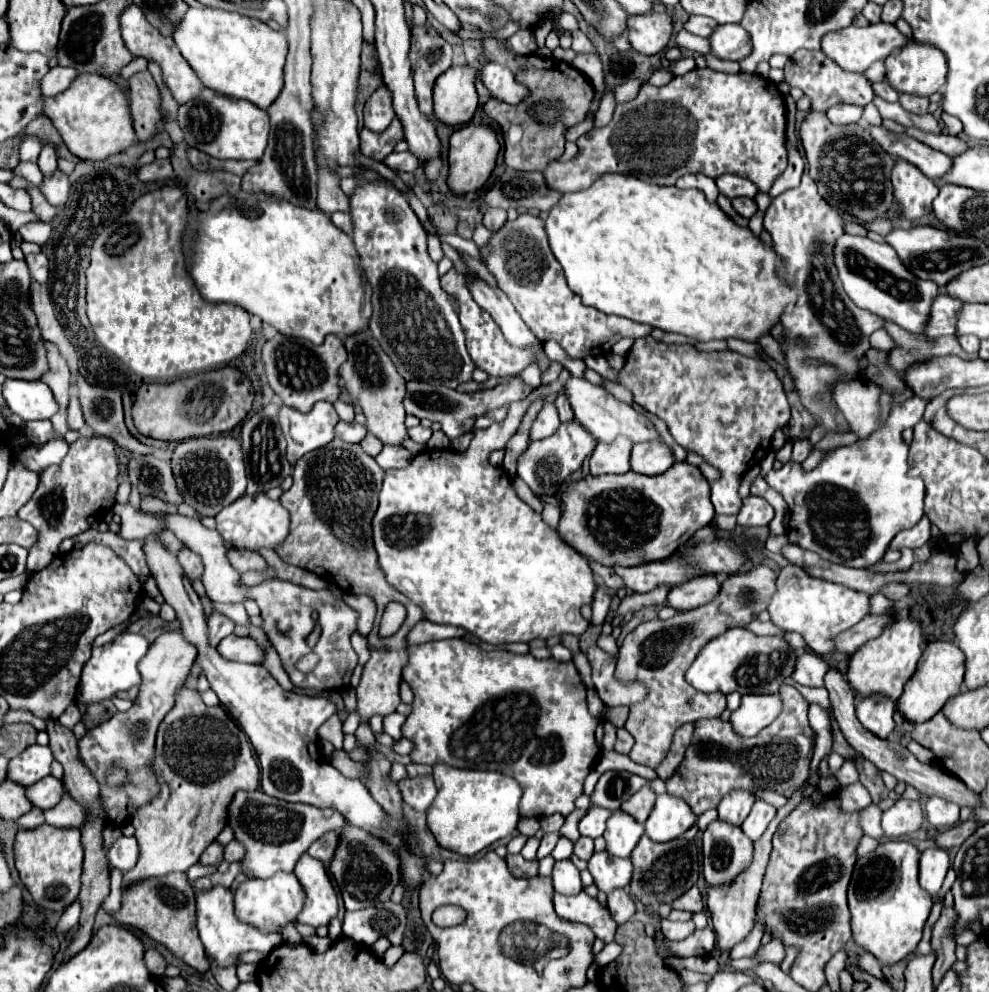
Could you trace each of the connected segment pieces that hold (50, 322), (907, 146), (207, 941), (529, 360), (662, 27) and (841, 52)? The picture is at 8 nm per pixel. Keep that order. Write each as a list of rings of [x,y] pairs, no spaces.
[[[32,283],[30,303],[32,303],[32,309],[34,309],[36,317],[38,317],[38,325],[40,325],[42,337],[58,343],[60,351],[64,353],[64,359],[70,365],[70,371],[72,373],[78,373],[79,356],[77,349],[71,339],[65,334],[64,328],[60,325],[60,321],[58,321],[54,302],[50,299],[48,285]]]
[[[870,127],[870,133],[882,145],[882,149],[886,153],[916,165],[932,181],[936,181],[938,177],[944,177],[952,169],[952,157],[948,157],[904,133],[896,135],[892,131],[886,131],[884,127]]]
[[[216,885],[212,889],[196,891],[196,927],[200,931],[200,939],[206,947],[206,953],[214,957],[220,967],[236,965],[236,955],[244,951],[272,951],[282,943],[280,933],[260,933],[256,927],[242,923],[234,917],[234,901],[230,889]]]
[[[455,268],[450,269],[444,277],[440,278],[441,286],[445,291],[448,291],[450,295],[454,293],[456,299],[458,299],[458,305],[460,305],[460,323],[462,323],[462,329],[466,333],[466,347],[468,347],[468,353],[474,361],[474,365],[482,371],[486,371],[490,377],[498,379],[498,377],[508,377],[508,375],[518,375],[520,371],[524,371],[528,365],[532,365],[536,361],[536,355],[540,351],[540,343],[538,341],[536,345],[528,347],[528,349],[518,349],[518,347],[512,347],[500,327],[492,321],[492,317],[488,317],[488,313],[484,313],[484,309],[480,309],[474,301],[472,301],[472,295],[468,293],[466,289],[466,281],[464,275],[458,272]]]
[[[668,13],[632,15],[628,19],[628,39],[634,51],[644,55],[660,53],[672,37],[672,17]]]
[[[876,23],[876,25],[866,25],[866,27],[844,27],[840,31],[830,31],[822,37],[822,51],[836,61],[842,69],[846,71],[856,71],[862,73],[866,71],[874,61],[886,59],[892,55],[896,49],[902,49],[908,43],[908,37],[904,37],[892,23]]]

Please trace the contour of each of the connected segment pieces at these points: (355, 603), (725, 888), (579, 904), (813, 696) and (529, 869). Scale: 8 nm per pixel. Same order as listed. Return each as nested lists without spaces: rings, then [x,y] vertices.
[[[343,594],[342,599],[360,613],[358,619],[358,633],[360,635],[368,635],[374,623],[374,615],[376,615],[376,603],[370,597],[364,595]]]
[[[808,780],[804,785],[792,794],[788,798],[788,802],[783,807],[778,809],[778,815],[774,817],[774,821],[768,825],[768,829],[764,831],[764,835],[754,841],[754,857],[752,857],[752,863],[750,867],[746,867],[740,877],[734,877],[732,883],[728,885],[718,885],[718,887],[708,887],[708,899],[706,899],[706,905],[708,905],[708,911],[712,915],[712,925],[714,925],[714,931],[716,931],[716,941],[718,941],[718,947],[722,949],[730,949],[734,947],[738,941],[742,941],[754,927],[754,915],[756,915],[756,899],[758,899],[758,893],[760,893],[760,885],[762,885],[762,879],[764,879],[764,869],[766,869],[766,863],[768,863],[768,853],[772,849],[772,835],[774,831],[778,829],[778,823],[784,819],[784,815],[789,815],[792,810],[802,800],[802,789],[808,785]]]
[[[584,891],[580,895],[556,895],[554,897],[556,913],[566,921],[576,921],[588,925],[596,937],[600,937],[604,943],[614,941],[616,933],[616,921],[612,921],[612,915],[606,907],[602,907],[596,899],[588,897]]]
[[[788,677],[788,679],[784,679],[784,683],[794,685],[794,687],[796,687],[801,692],[801,694],[803,694],[803,697],[809,703],[819,704],[830,714],[831,704],[829,699],[829,693],[825,687],[812,688],[802,686],[796,683],[791,677]]]
[[[506,855],[506,865],[508,865],[508,871],[514,875],[514,877],[536,877],[538,875],[538,861],[528,861],[524,859],[522,855]]]

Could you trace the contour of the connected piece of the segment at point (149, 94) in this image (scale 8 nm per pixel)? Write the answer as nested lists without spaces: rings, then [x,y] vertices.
[[[150,71],[134,73],[130,79],[130,111],[138,139],[150,139],[160,125],[160,93]]]

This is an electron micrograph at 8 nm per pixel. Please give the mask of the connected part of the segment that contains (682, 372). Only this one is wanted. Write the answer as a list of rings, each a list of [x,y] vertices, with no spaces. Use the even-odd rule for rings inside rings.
[[[642,337],[634,341],[630,353],[626,355],[626,365],[620,371],[620,383],[632,391],[634,401],[640,407],[666,421],[678,445],[682,445],[686,451],[702,455],[720,471],[720,481],[710,483],[712,505],[716,515],[736,515],[742,505],[742,499],[738,497],[742,475],[754,465],[762,463],[770,451],[774,431],[784,427],[790,419],[790,405],[776,373],[766,363],[734,351],[702,353],[692,345],[668,345],[652,337]]]

